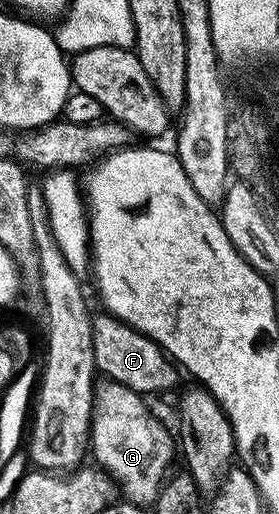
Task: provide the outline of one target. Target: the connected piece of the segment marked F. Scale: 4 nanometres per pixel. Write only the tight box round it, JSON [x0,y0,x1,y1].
[91,312,181,396]

